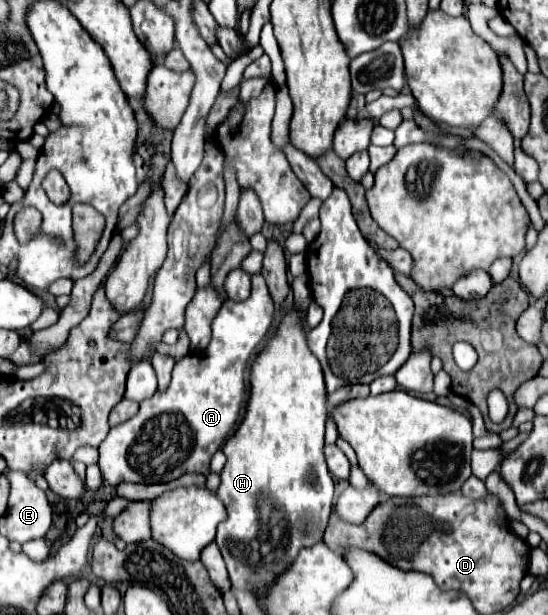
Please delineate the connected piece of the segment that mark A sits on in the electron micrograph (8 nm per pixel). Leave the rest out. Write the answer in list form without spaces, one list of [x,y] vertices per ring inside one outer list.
[[[260,274],[251,275],[251,295],[243,302],[227,299],[213,322],[211,342],[201,354],[188,354],[173,368],[173,380],[165,394],[153,394],[141,402],[139,412],[129,420],[109,430],[107,438],[99,446],[99,468],[103,478],[117,486],[119,482],[143,482],[161,484],[183,476],[185,472],[209,474],[209,460],[221,448],[221,444],[235,432],[241,418],[241,404],[245,400],[245,370],[261,344],[269,336],[273,318],[273,298]]]

